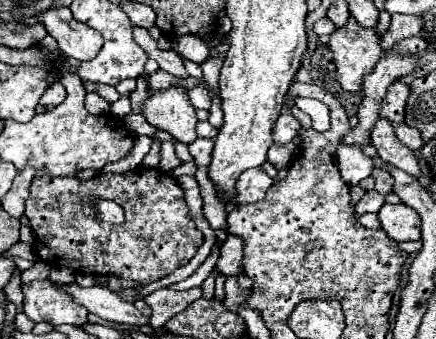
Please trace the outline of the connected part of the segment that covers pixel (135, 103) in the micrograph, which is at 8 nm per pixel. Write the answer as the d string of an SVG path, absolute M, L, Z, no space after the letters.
M139 76L139 78L136 79L136 89L131 93L130 99L131 99L131 106L132 106L132 113L134 114L140 114L140 106L143 104L147 98L149 98L150 94L147 91L147 82L143 80L143 76Z

